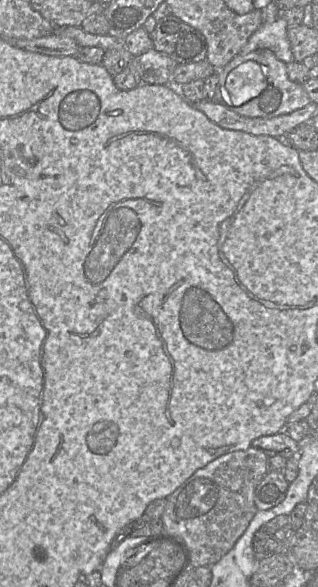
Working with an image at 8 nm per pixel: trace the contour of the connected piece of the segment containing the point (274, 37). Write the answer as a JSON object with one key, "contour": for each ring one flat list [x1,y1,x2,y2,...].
{"contour":[[280,16,271,23,262,23,239,54,247,54,257,49,270,49,284,63,292,62,294,59,287,36,288,28,286,20]]}

